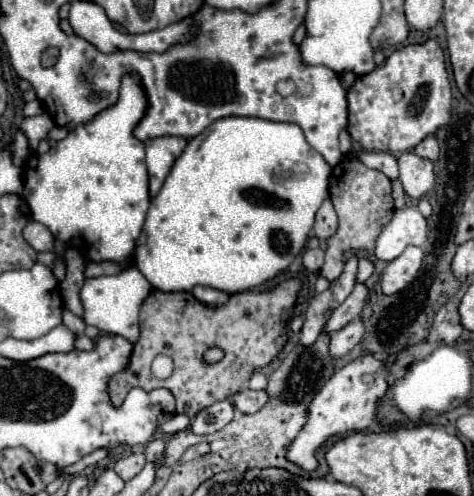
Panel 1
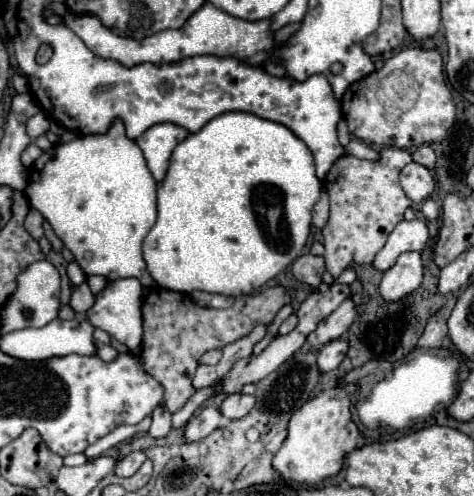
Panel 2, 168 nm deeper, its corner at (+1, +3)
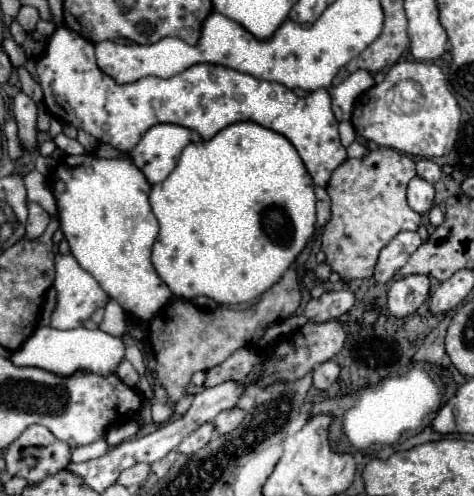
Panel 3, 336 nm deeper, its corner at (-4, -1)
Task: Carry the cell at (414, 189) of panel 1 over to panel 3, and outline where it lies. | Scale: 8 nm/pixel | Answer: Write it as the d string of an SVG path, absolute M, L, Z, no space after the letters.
M414 177L410 183L408 183L408 205L416 211L416 213L428 213L430 207L434 203L434 187L420 179L420 177Z

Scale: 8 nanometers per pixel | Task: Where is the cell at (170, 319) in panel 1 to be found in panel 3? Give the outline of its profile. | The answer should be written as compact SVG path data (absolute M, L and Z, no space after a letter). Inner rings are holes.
M290 267L282 275L282 279L260 297L260 301L254 307L244 311L224 309L224 307L206 311L186 299L174 299L166 307L162 307L162 311L150 319L148 331L150 331L152 349L158 359L156 371L168 397L172 401L178 401L184 395L184 387L190 383L192 373L208 371L210 367L220 365L236 349L260 341L270 325L290 317L298 309L298 305L300 305L298 273L294 267ZM186 331L188 331L188 351L186 351Z

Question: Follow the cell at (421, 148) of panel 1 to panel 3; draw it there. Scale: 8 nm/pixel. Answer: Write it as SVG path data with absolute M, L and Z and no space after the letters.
M420 159L416 163L416 171L418 171L418 177L426 179L428 183L436 183L440 179L440 167L430 159Z

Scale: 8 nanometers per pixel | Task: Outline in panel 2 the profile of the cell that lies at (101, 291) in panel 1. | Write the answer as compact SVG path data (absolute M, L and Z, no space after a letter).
M135 277L127 279L115 279L109 281L107 287L95 295L93 307L87 311L87 321L93 327L99 327L107 331L111 337L115 337L119 343L129 347L131 353L137 353L141 347L143 337L143 325L141 325L141 297L143 297L143 285Z

